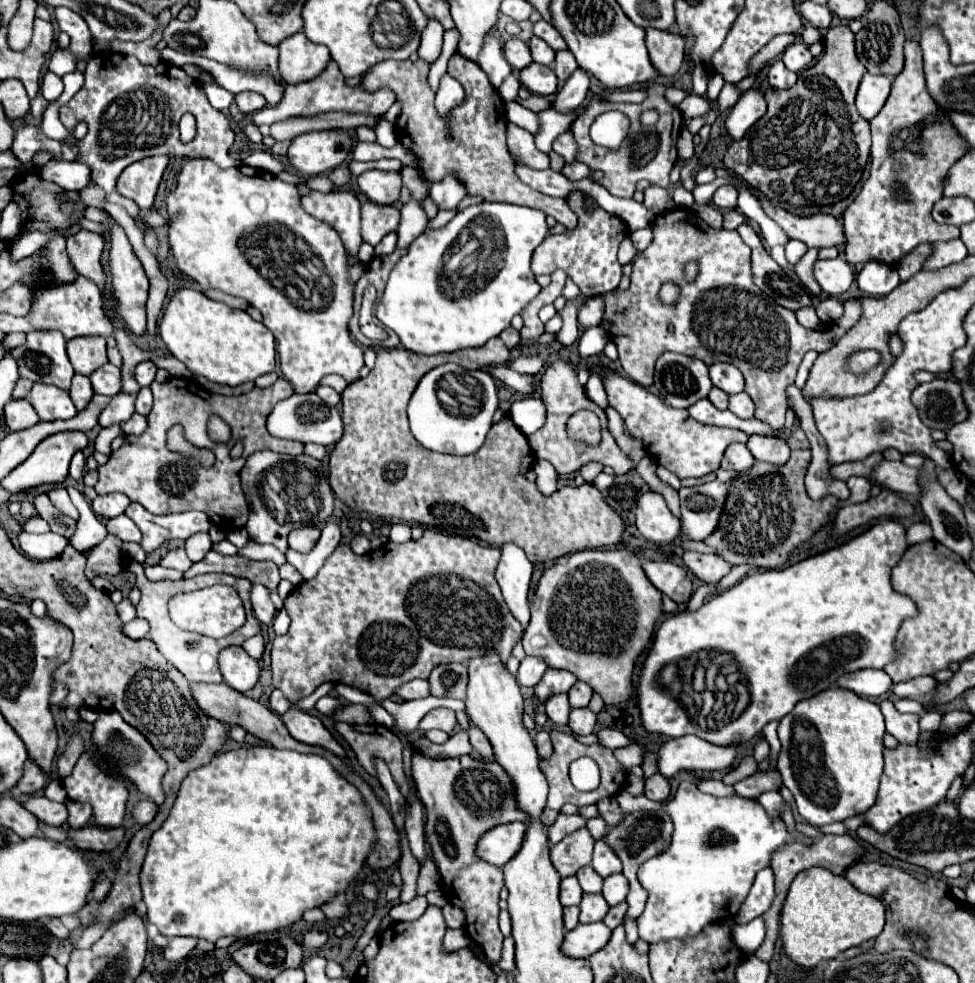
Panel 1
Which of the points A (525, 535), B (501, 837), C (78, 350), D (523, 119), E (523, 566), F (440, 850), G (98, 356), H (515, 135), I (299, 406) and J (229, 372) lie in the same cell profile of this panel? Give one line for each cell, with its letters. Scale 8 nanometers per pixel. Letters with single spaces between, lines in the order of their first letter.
A
B
C G
D
E
F
H
I
J

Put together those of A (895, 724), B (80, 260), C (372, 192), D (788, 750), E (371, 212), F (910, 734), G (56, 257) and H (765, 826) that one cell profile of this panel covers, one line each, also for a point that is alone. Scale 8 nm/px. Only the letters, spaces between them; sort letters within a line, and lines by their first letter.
A F
B
C
D
E
G
H

